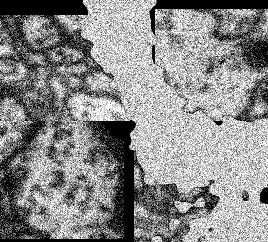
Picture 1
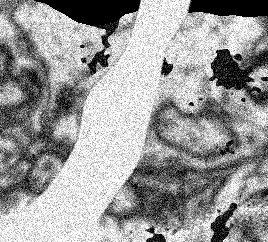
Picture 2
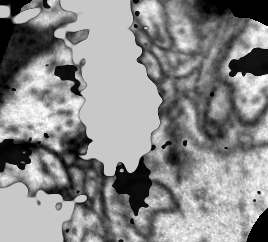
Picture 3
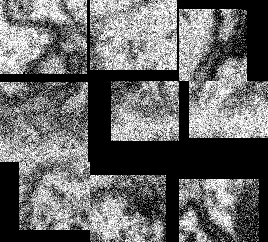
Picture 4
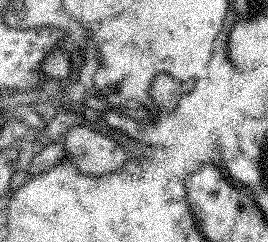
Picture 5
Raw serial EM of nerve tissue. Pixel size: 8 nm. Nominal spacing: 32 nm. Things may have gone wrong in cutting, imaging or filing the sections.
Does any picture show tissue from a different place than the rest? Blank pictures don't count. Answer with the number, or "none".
none

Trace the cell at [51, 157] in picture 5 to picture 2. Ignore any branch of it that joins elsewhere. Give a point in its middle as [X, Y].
[18, 175]

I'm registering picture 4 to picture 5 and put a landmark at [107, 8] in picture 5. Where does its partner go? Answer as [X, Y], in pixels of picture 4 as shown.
[108, 8]

